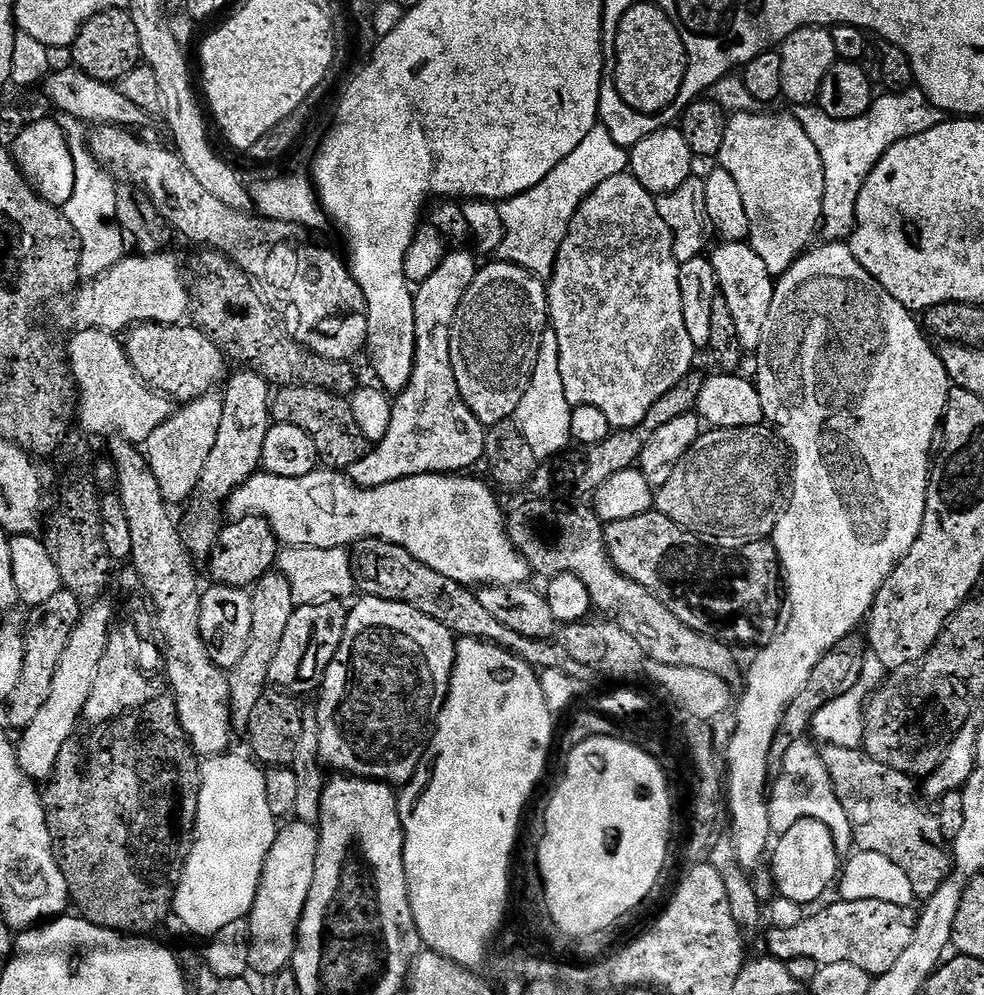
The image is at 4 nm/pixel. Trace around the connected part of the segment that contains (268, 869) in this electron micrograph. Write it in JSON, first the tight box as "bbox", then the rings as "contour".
{"bbox":[247,823,320,978],"contour":[[[288,823],[292,824],[286,825],[285,828],[283,825],[277,831],[274,846],[270,846],[270,854],[266,854],[266,866],[262,870],[258,894],[247,917],[252,935],[248,967],[253,973],[257,972],[267,978],[276,977],[291,965],[296,949],[296,931],[314,882],[314,866],[320,845],[317,825]]]}

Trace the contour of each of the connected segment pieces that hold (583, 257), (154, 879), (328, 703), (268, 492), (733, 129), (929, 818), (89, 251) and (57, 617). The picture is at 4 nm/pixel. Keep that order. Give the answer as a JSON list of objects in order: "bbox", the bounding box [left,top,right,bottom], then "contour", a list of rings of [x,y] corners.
[{"bbox":[547,174,698,430],"contour":[[[623,174],[608,178],[598,186],[578,206],[573,220],[569,222],[569,230],[565,241],[558,250],[556,264],[547,281],[548,290],[548,319],[550,330],[558,338],[558,370],[562,370],[562,386],[566,389],[566,402],[570,402],[573,408],[578,406],[598,406],[602,414],[606,414],[606,422],[610,422],[613,430],[622,428],[639,428],[646,414],[650,414],[650,408],[662,394],[670,394],[682,378],[686,378],[693,371],[692,364],[698,356],[698,350],[694,342],[690,342],[690,334],[686,331],[686,322],[682,319],[682,286],[678,286],[680,277],[680,265],[674,258],[674,246],[672,245],[672,231],[670,226],[658,214],[656,205],[657,197],[654,197],[642,187],[630,174]]]},{"bbox":[42,698,200,938],"contour":[[[157,698],[150,703],[142,705],[115,721],[111,725],[112,737],[108,740],[108,748],[96,752],[92,761],[84,768],[84,756],[76,742],[69,742],[58,754],[56,769],[53,770],[46,787],[42,792],[42,803],[44,812],[48,816],[48,829],[53,841],[58,842],[58,859],[60,869],[68,883],[68,894],[75,911],[83,919],[89,920],[94,926],[105,928],[111,932],[119,932],[133,938],[143,937],[145,934],[152,934],[152,931],[163,922],[172,912],[172,897],[176,882],[184,872],[184,864],[196,841],[196,815],[198,814],[198,794],[200,793],[200,766],[198,753],[193,750],[188,735],[182,730],[176,702],[171,698]]]},{"bbox":[315,596,456,786],"contour":[[[364,596],[356,605],[351,605],[346,630],[342,634],[342,646],[338,646],[338,654],[334,654],[334,662],[326,670],[319,689],[320,702],[315,705],[318,716],[318,725],[321,731],[321,761],[330,769],[340,774],[361,776],[363,780],[379,780],[393,786],[403,786],[411,782],[412,775],[418,770],[424,751],[428,749],[428,742],[432,738],[436,726],[436,720],[440,717],[440,711],[444,709],[444,703],[448,697],[448,687],[452,681],[452,667],[456,665],[456,641],[450,629],[436,622],[434,618],[419,613],[402,602],[383,601],[382,598]]]},{"bbox":[226,470,534,586],"contour":[[[261,470],[232,492],[226,512],[232,520],[261,516],[274,530],[281,545],[290,548],[347,549],[364,539],[400,544],[418,562],[467,586],[528,584],[534,576],[531,566],[508,537],[506,516],[500,513],[495,494],[482,481],[475,480],[472,474],[431,472],[425,476],[402,478],[386,486],[357,488],[340,470],[317,470],[302,478],[282,478]]]},{"bbox":[718,110,826,278],"contour":[[[776,110],[729,115],[718,164],[730,178],[734,178],[742,194],[746,218],[750,218],[747,243],[751,244],[758,258],[766,262],[766,270],[779,278],[817,239],[826,174],[818,149],[814,142],[810,142],[810,134],[802,130],[795,115],[779,116],[772,111]]]},{"bbox":[820,744,954,898],"contour":[[[825,744],[820,748],[820,757],[836,788],[838,802],[842,802],[842,810],[846,810],[852,823],[855,847],[861,852],[890,858],[890,862],[896,863],[906,873],[906,878],[910,878],[917,898],[935,894],[938,886],[952,875],[954,861],[940,817],[927,808],[929,805],[922,799],[917,781],[870,758],[860,748]]]},{"bbox":[64,143,126,278],"contour":[[[87,143],[72,144],[74,158],[74,194],[70,202],[64,205],[64,217],[74,226],[80,239],[80,275],[84,278],[101,276],[110,270],[126,255],[126,245],[120,228],[116,225],[117,181],[109,176],[99,162],[92,156]]]},{"bbox":[7,590,82,729],"contour":[[[61,590],[28,612],[30,613],[28,625],[23,625],[22,628],[24,634],[22,678],[18,678],[18,686],[7,705],[9,729],[28,728],[30,722],[34,722],[35,716],[41,712],[42,706],[46,706],[50,698],[50,686],[54,686],[54,670],[58,670],[62,650],[66,650],[66,642],[70,642],[70,634],[80,621],[81,611],[82,601],[72,592]]]}]

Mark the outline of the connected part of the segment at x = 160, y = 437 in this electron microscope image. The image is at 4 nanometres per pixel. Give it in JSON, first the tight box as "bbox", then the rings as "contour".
{"bbox":[142,390,224,505],"contour":[[[213,390],[196,400],[189,400],[173,411],[172,417],[142,445],[142,451],[154,478],[158,478],[158,486],[162,490],[169,505],[183,505],[191,501],[196,493],[198,482],[202,478],[202,470],[210,459],[210,450],[214,450],[214,442],[218,439],[218,426],[222,422],[222,406],[224,397]]]}

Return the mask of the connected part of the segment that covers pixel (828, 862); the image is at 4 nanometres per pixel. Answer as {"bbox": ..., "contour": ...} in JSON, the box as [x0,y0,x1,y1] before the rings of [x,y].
{"bbox":[770,818,842,906],"contour":[[[814,818],[794,822],[790,830],[779,833],[770,852],[770,864],[771,860],[770,871],[775,891],[790,898],[790,902],[805,906],[811,906],[815,900],[825,899],[824,891],[831,884],[833,887],[837,883],[838,873],[842,868],[842,856],[836,851],[836,843],[830,830]]]}

